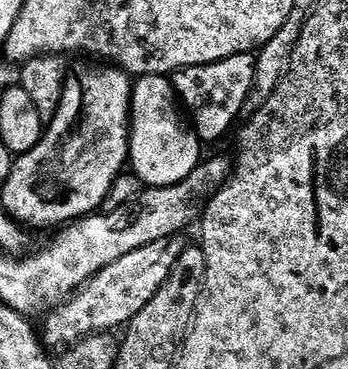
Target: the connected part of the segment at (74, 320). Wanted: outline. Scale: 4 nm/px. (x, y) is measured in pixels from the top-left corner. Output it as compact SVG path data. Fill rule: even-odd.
M178 234L172 238L149 243L119 258L118 262L105 267L99 274L93 275L68 299L56 305L52 309L53 314L43 326L40 325L39 336L43 346L49 350L61 350L93 334L126 327L134 316L151 302L151 298L159 292L163 283L173 273L175 262L186 250L185 238L184 235Z

